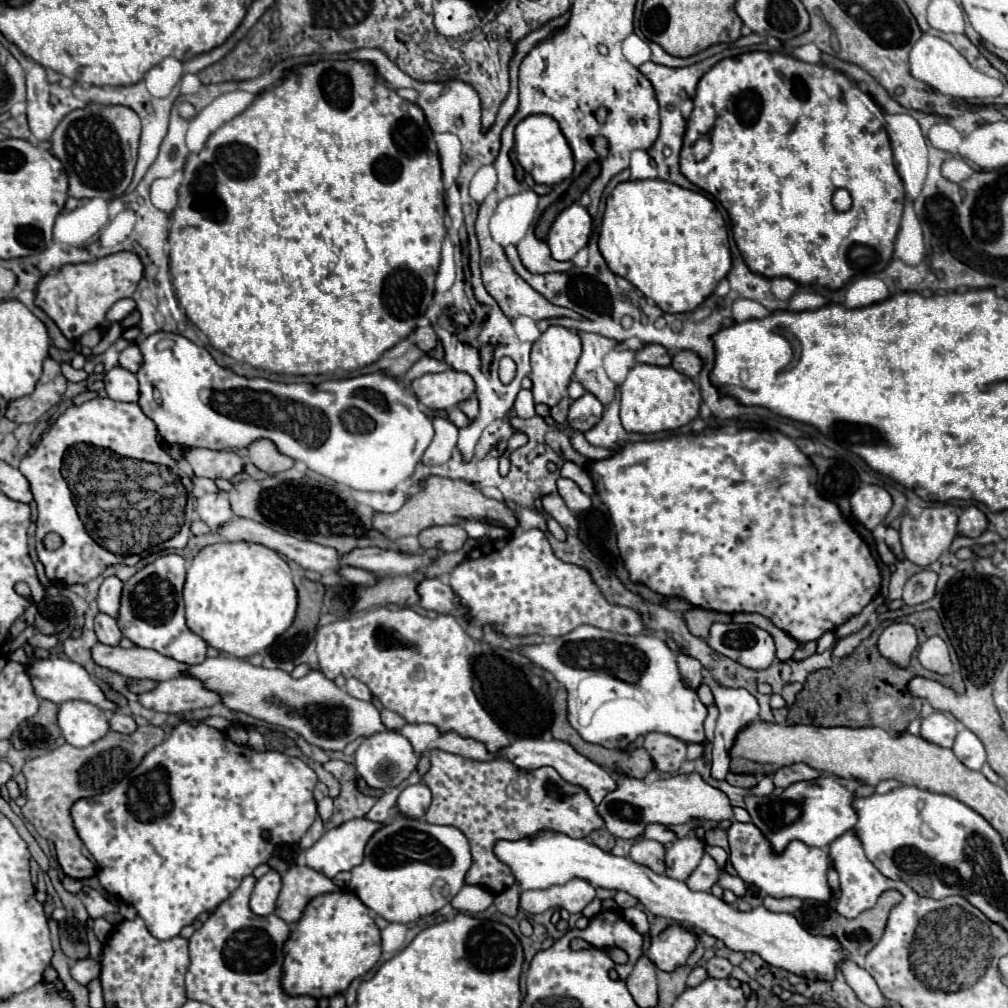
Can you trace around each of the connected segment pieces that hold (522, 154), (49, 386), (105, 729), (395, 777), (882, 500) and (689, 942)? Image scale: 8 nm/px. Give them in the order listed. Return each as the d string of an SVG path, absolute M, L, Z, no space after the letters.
M534 114L524 118L518 126L516 126L516 142L514 142L514 150L516 150L516 158L520 162L520 166L532 174L532 178L538 184L558 184L562 180L566 180L572 174L574 168L574 158L572 158L572 150L564 138L564 134L560 132L560 126L554 118L544 116L544 114Z
M46 358L44 372L36 384L36 390L32 392L32 396L12 400L8 404L6 418L12 422L38 422L56 404L60 404L66 392L66 384L68 380L62 376L60 364L52 358Z
M70 700L60 706L58 724L64 740L72 746L88 746L110 732L106 714L94 704L80 700Z
M378 732L370 738L364 738L364 742L356 750L356 770L372 788L384 788L384 786L398 786L404 782L412 770L416 770L418 754L412 750L412 744L398 732Z
M864 484L852 494L850 506L852 506L852 514L856 516L856 520L866 530L874 530L890 512L892 498L884 488Z
M672 924L664 928L650 944L648 958L664 972L676 970L676 966L684 966L688 956L694 952L698 944L698 934L692 928L684 928L680 924Z

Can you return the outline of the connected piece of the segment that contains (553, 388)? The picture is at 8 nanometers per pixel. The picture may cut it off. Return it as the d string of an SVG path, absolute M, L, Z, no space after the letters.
M550 326L546 332L542 332L542 336L532 344L532 372L530 372L530 380L532 380L532 394L536 404L548 404L548 406L556 406L564 396L566 396L566 388L572 380L574 368L576 368L576 360L580 358L580 338L576 332L564 328L564 326Z

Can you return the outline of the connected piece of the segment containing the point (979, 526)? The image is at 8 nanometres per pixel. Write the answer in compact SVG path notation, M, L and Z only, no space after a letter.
M968 506L966 510L962 510L960 520L958 520L958 534L968 536L968 538L978 538L988 526L988 520L984 516L984 512L976 506Z

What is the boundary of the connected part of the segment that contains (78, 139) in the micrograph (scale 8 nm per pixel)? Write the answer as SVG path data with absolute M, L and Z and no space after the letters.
M104 106L100 110L74 110L70 112L52 134L52 154L62 162L70 188L68 196L72 198L120 198L132 180L132 172L138 156L138 140L140 140L140 118L134 110L126 106Z

